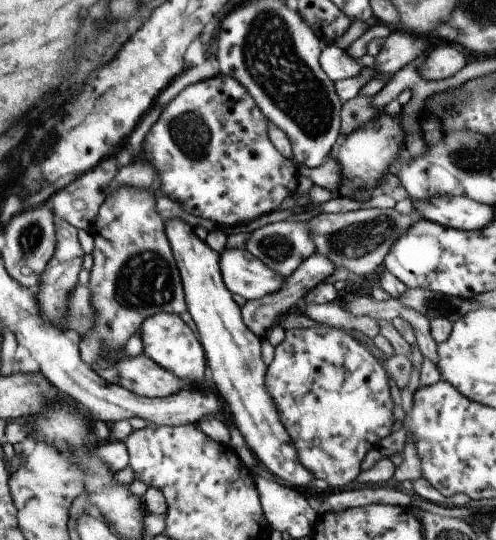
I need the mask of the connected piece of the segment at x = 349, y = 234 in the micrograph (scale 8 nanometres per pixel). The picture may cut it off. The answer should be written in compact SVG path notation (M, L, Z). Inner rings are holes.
M414 207L409 214L401 214L395 208L367 208L355 212L319 213L309 222L316 252L325 254L335 267L346 268L357 276L375 277L382 269L386 252L397 238L413 224L421 220Z

